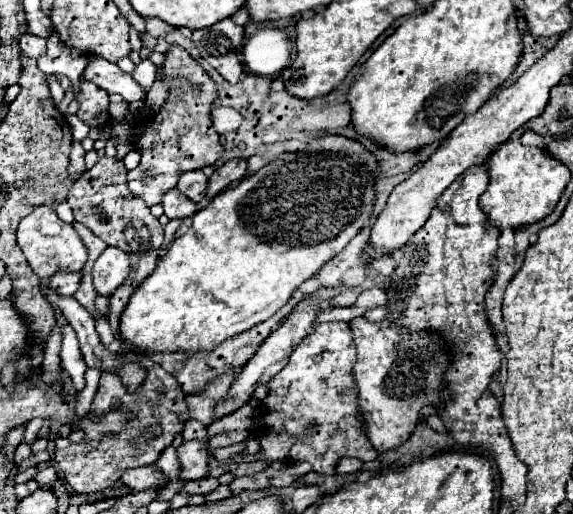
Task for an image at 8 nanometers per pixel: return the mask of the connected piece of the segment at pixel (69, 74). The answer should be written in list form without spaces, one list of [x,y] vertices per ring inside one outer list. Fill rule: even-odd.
[[[64,48],[62,56],[58,58],[50,58],[48,54],[42,54],[38,58],[38,70],[42,70],[44,74],[64,74],[73,84],[74,98],[68,106],[66,116],[74,115],[79,110],[78,95],[84,66],[86,66],[86,54],[72,48]]]

